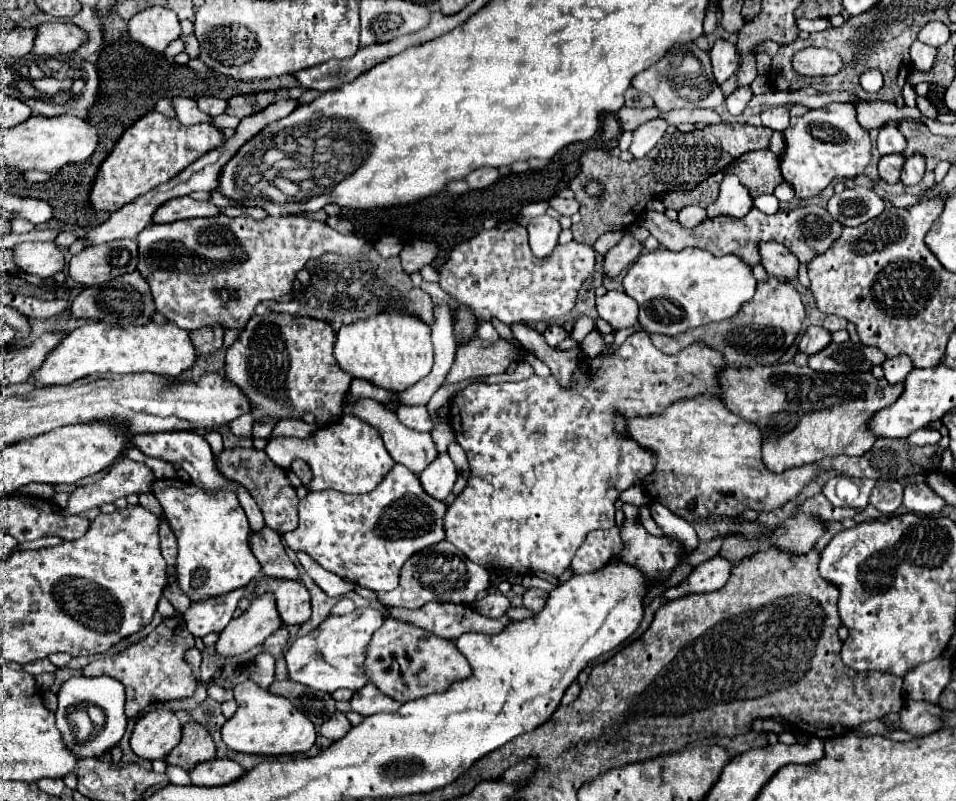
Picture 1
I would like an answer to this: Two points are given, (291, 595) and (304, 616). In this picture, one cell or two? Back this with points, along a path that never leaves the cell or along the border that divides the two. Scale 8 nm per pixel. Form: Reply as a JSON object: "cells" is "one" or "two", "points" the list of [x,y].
{"cells":"one","points":[[295,616]]}

